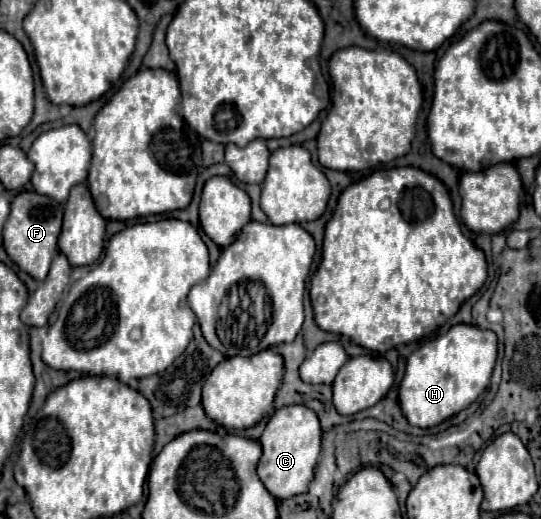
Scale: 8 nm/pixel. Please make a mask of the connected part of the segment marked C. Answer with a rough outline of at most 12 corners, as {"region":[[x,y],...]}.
{"region":[[275,411],[257,475],[275,499],[307,493],[321,451],[317,415]]}

